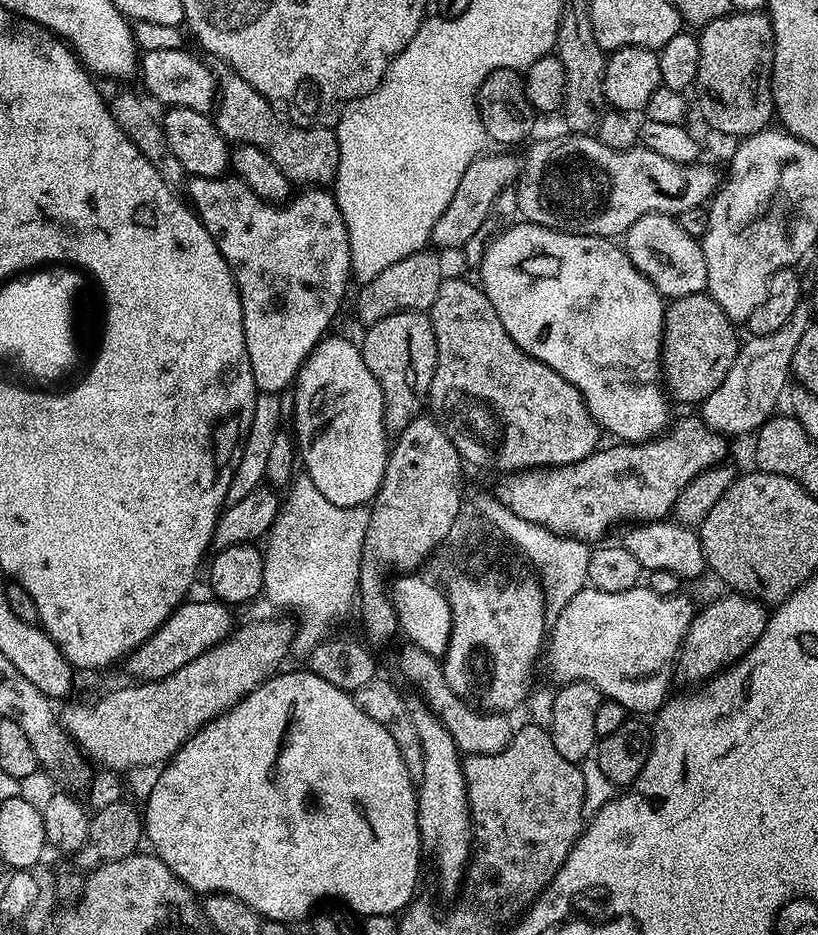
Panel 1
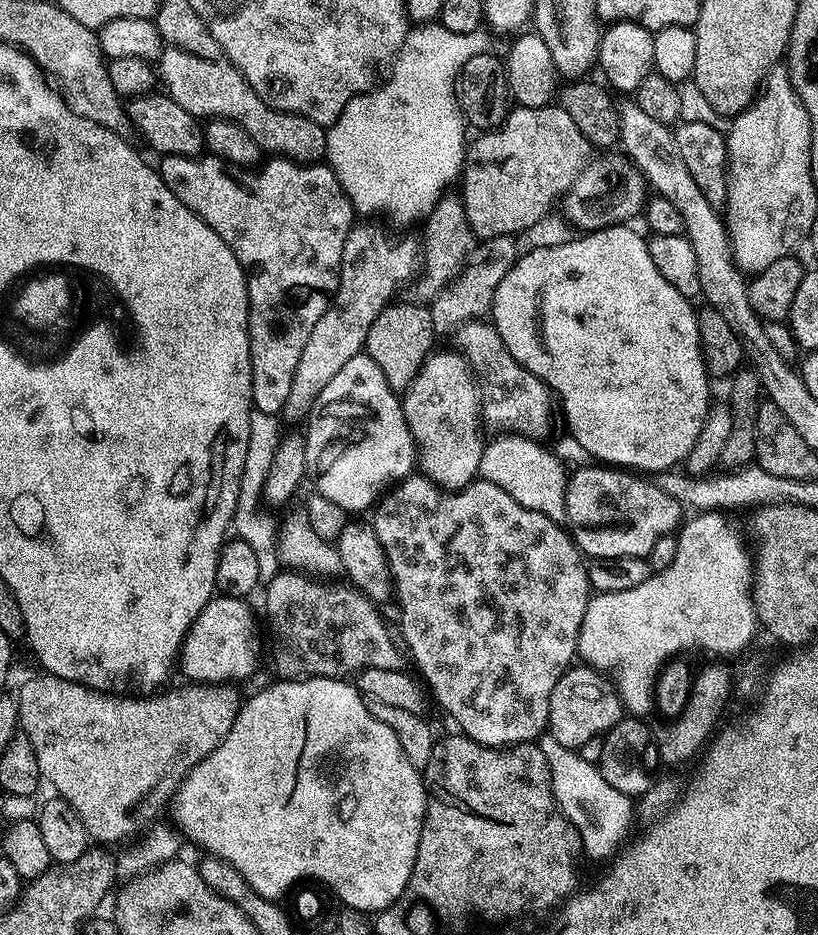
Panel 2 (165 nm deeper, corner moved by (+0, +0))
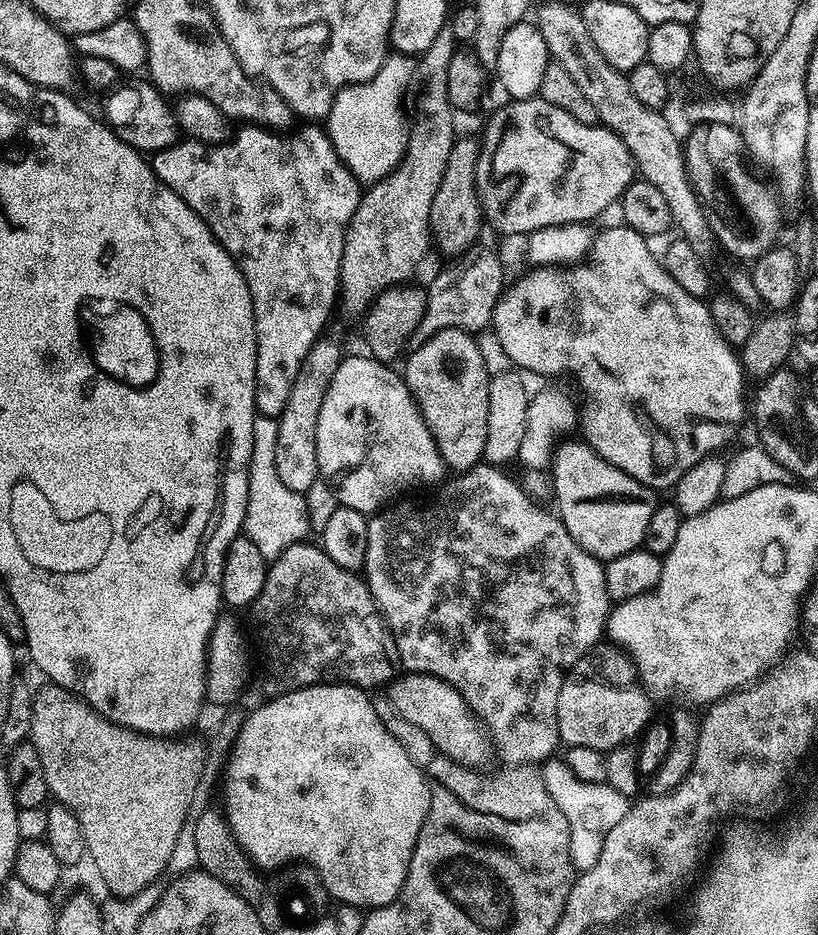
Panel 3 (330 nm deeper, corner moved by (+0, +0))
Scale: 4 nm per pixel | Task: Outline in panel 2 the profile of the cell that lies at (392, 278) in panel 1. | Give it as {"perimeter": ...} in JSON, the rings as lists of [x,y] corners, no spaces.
{"perimeter":[[[446,194],[441,197],[439,203],[436,204],[434,210],[423,221],[424,227],[424,252],[422,248],[422,260],[424,256],[424,265],[415,273],[414,279],[411,281],[412,289],[406,296],[407,303],[427,305],[435,300],[437,294],[443,288],[451,284],[456,273],[460,271],[465,263],[466,257],[474,247],[474,237],[472,228],[468,225],[466,212],[464,210],[464,201],[459,195]]]}

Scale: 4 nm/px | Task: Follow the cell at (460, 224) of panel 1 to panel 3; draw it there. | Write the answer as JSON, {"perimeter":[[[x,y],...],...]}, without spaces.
{"perimeter":[[[533,98],[512,100],[489,118],[480,140],[476,189],[483,219],[508,236],[524,238],[558,224],[592,222],[595,216],[602,215],[611,204],[613,207],[619,201],[637,176],[636,163],[618,134],[599,123],[578,122],[578,118],[570,118],[566,110],[558,110],[558,106],[550,106],[550,102]]]}

